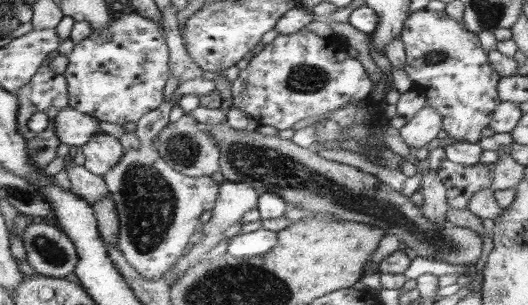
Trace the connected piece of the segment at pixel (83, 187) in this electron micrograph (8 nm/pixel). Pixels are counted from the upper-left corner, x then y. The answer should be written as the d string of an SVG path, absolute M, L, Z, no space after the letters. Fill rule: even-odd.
M74 163L64 164L64 170L71 180L70 191L80 195L86 202L95 204L99 200L111 196L103 177L96 176Z

